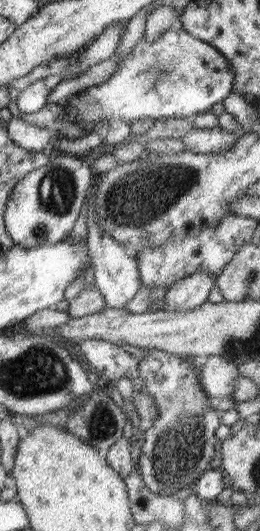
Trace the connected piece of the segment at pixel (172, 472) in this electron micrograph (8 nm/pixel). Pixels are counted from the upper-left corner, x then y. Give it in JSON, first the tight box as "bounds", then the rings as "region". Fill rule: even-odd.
{"bounds":[136,348,221,495],"region":[[[155,348],[145,349],[145,357],[139,359],[139,376],[138,378],[145,382],[144,391],[149,394],[149,396],[153,396],[155,398],[155,404],[157,404],[157,419],[153,421],[151,426],[145,427],[145,433],[143,434],[142,443],[143,445],[139,448],[138,455],[136,459],[138,460],[138,464],[140,465],[141,478],[145,483],[145,486],[149,489],[149,491],[158,494],[158,495],[171,495],[177,492],[179,489],[183,487],[192,487],[193,484],[202,476],[202,473],[205,470],[210,469],[209,462],[213,456],[215,456],[215,444],[217,444],[220,440],[216,437],[215,431],[221,422],[220,412],[215,409],[215,402],[207,396],[207,393],[203,391],[203,387],[201,387],[201,381],[199,381],[199,372],[195,369],[195,365],[193,365],[193,360],[195,360],[194,356],[189,355],[188,357],[180,357],[179,355],[173,353],[167,353],[165,351],[158,351]]]}

